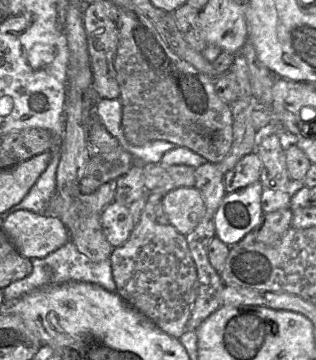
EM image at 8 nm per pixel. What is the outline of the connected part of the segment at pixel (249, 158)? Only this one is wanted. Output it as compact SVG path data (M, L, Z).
M255 151L243 156L238 163L224 175L224 189L232 193L260 181L261 161Z

